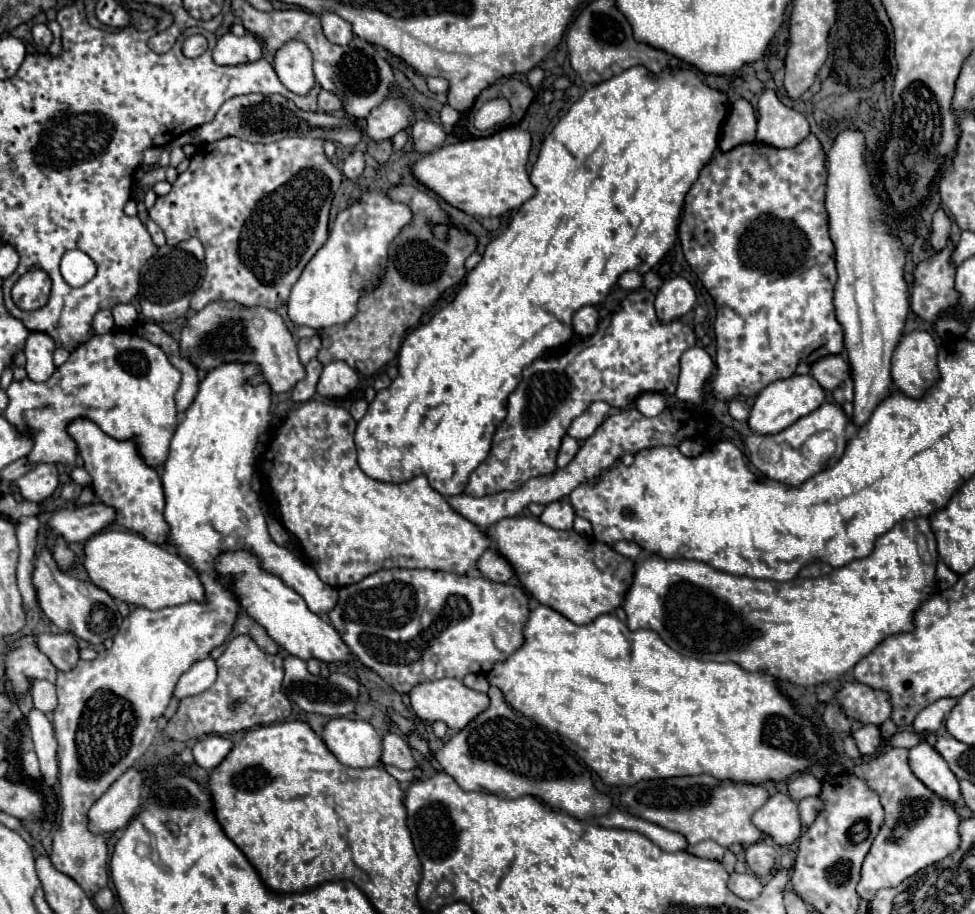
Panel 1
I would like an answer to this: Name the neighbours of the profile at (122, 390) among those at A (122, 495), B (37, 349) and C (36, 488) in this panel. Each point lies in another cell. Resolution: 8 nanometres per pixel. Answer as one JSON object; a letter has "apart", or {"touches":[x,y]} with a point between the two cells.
{"A":{"touches":[107,435]},"B":{"touches":[42,381]},"C":{"touches":[46,462]}}

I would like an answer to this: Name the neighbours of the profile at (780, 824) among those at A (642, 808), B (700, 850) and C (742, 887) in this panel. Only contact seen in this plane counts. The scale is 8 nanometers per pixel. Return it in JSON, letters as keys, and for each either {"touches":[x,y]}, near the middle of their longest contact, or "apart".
{"A":{"touches":[753,822]},"B":"apart","C":"apart"}

